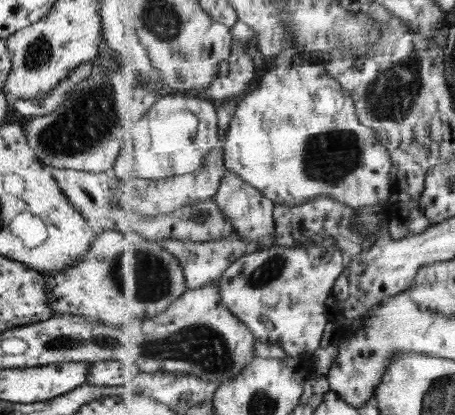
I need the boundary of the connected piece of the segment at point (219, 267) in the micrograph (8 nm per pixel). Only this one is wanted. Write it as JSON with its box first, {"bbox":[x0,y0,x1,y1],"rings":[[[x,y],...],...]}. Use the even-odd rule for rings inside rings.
{"bbox":[160,232,259,290],"rings":[[[237,232],[230,237],[209,242],[168,238],[168,241],[162,241],[160,244],[179,259],[180,265],[185,271],[188,290],[200,289],[209,283],[213,283],[215,280],[219,280],[231,263],[239,260],[243,255],[255,252],[259,247],[255,243],[246,241]]]}

